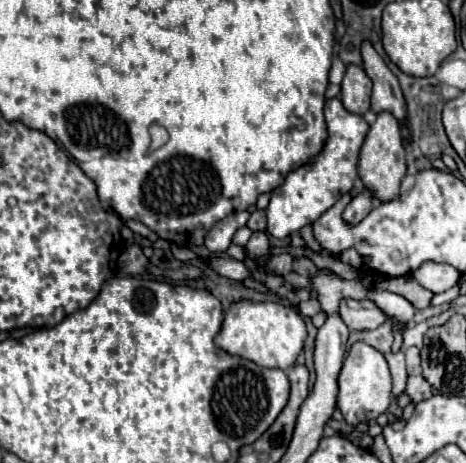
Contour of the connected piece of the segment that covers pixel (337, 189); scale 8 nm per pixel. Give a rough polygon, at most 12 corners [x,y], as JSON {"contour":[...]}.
{"contour":[[337,97],[327,139],[271,195],[267,233],[285,239],[349,193],[369,131]]}

